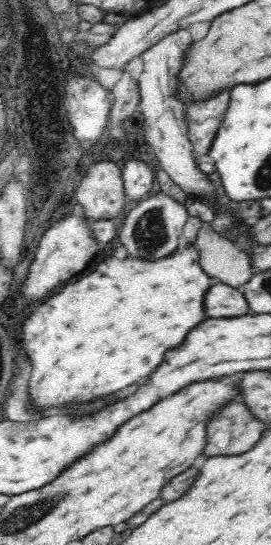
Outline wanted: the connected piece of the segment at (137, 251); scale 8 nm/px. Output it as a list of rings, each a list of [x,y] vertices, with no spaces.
[[[160,191],[145,201],[135,202],[128,209],[128,214],[124,217],[124,223],[118,235],[120,244],[128,251],[128,257],[158,261],[180,249],[178,237],[182,235],[183,227],[189,217],[184,205],[177,203],[172,197],[168,197]]]

